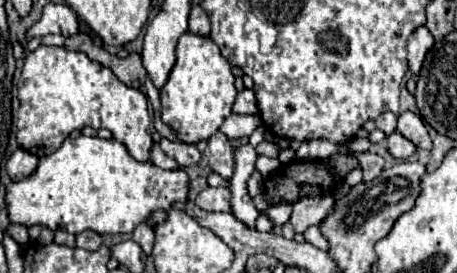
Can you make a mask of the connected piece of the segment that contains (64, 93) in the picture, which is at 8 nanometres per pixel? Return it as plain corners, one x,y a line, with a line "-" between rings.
39,46
31,52
21,72
19,100
17,144
35,156
51,154
73,130
91,126
95,130
107,128
137,162
149,160
153,140
149,132
147,96
125,86
109,68
91,62
81,52
69,52
63,46

